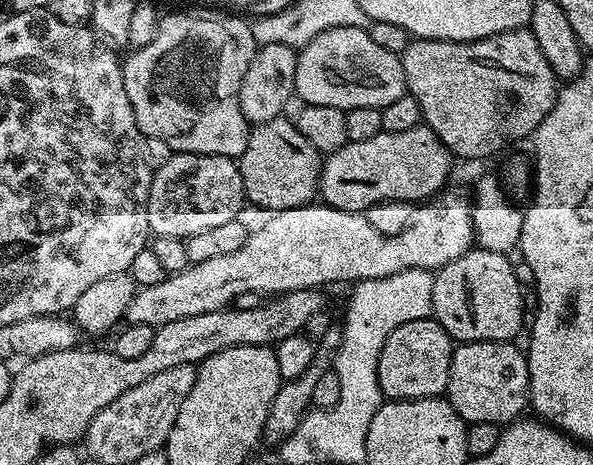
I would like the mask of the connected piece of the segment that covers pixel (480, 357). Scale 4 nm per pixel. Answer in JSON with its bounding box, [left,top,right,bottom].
[446,341,530,425]

